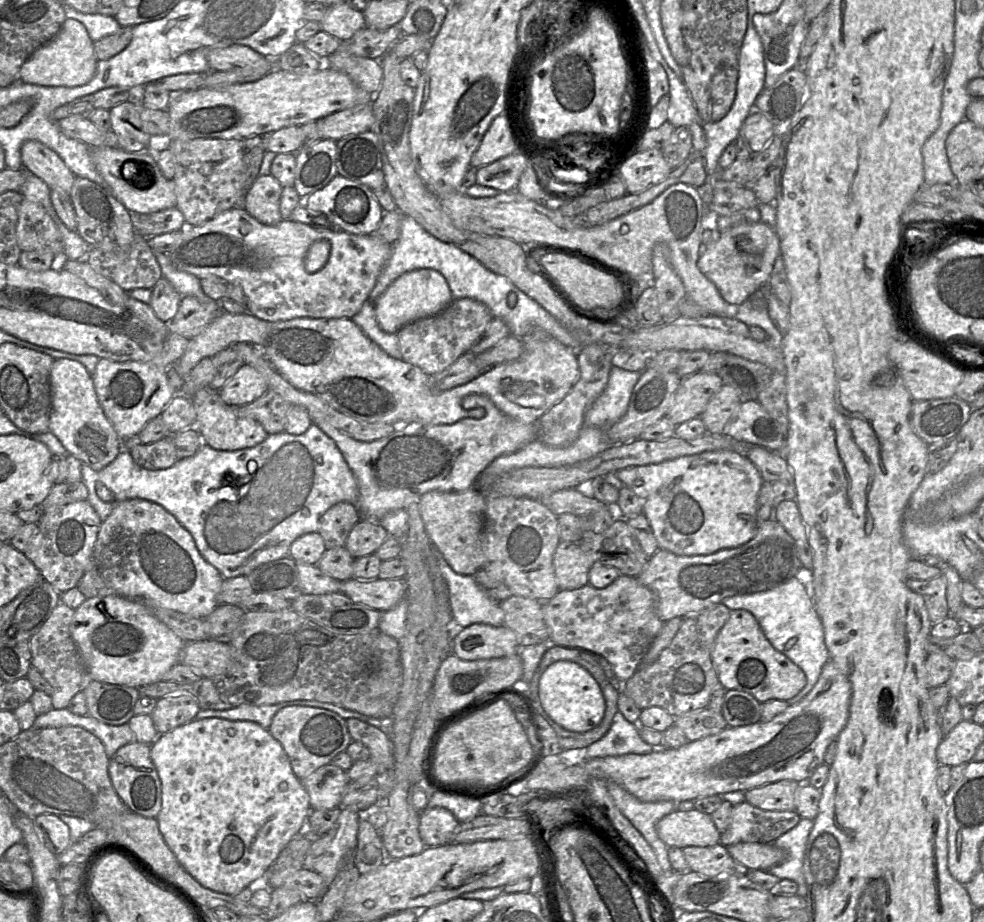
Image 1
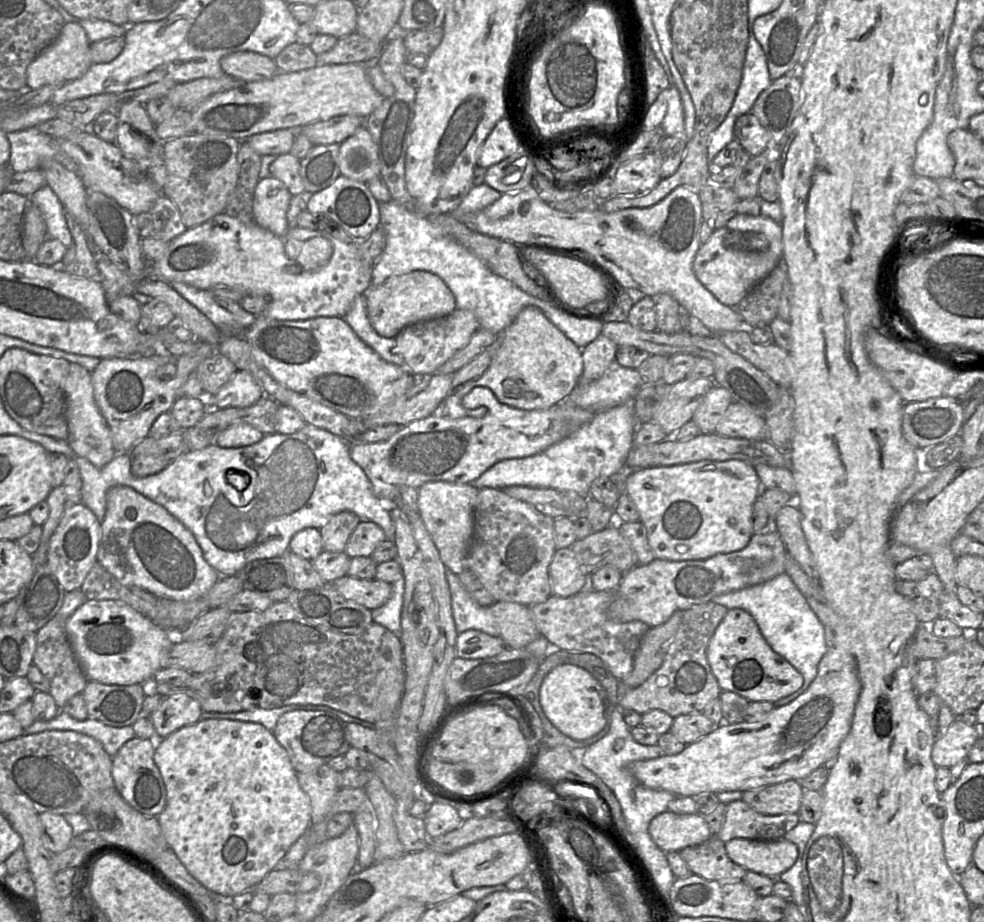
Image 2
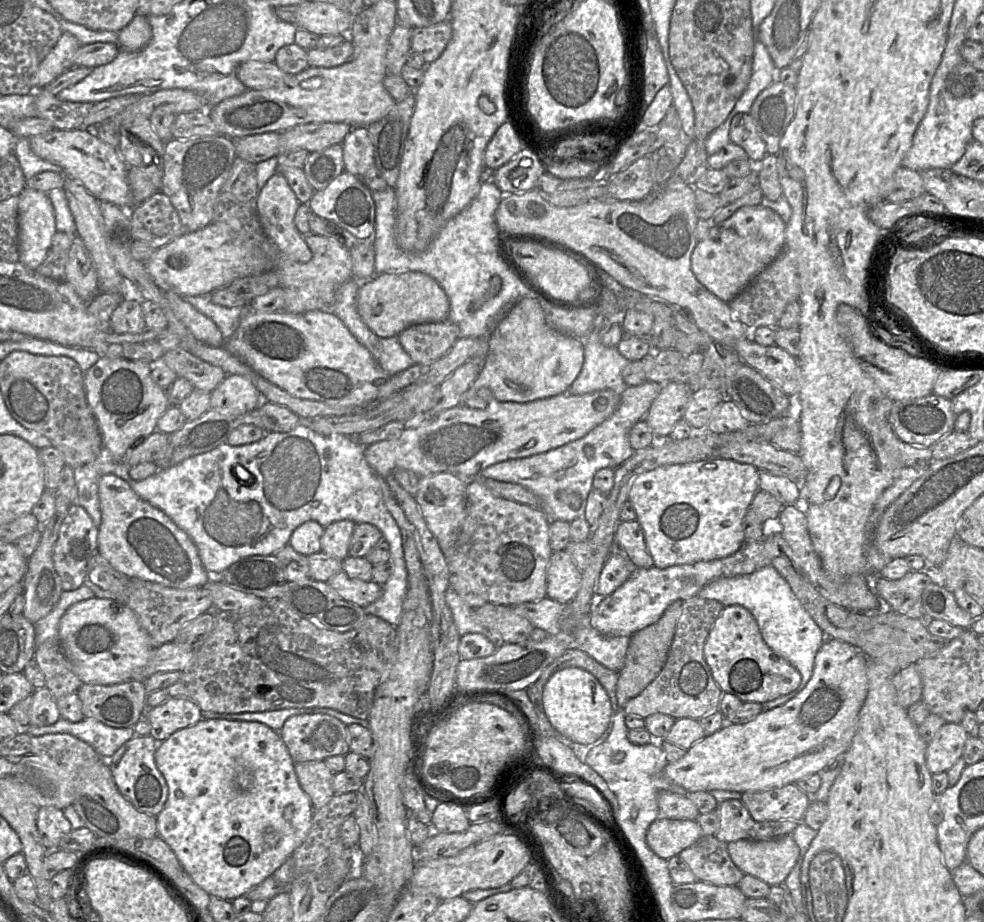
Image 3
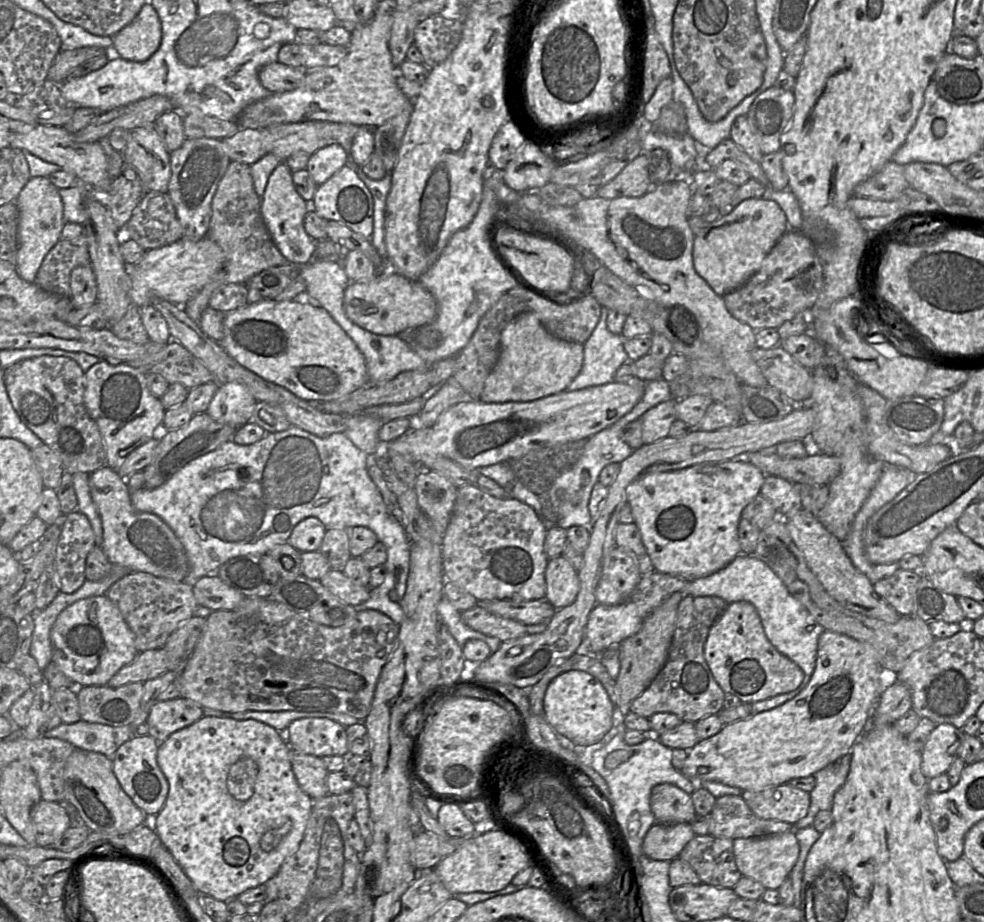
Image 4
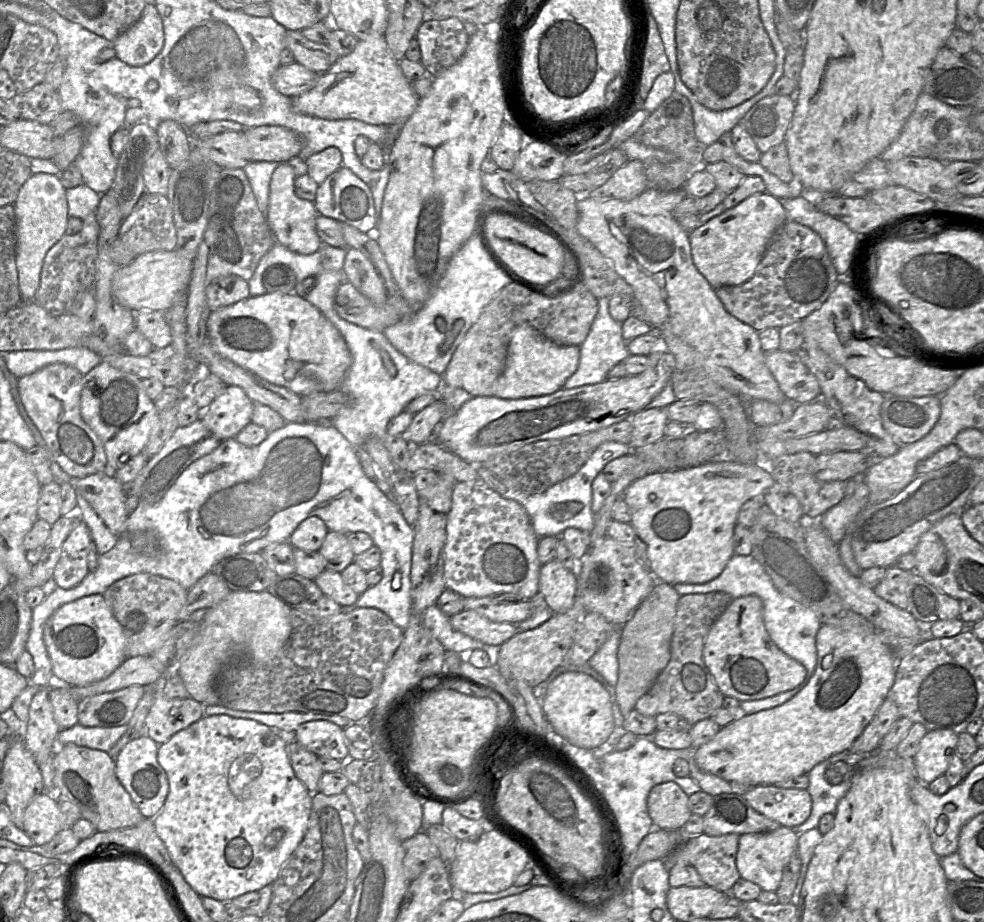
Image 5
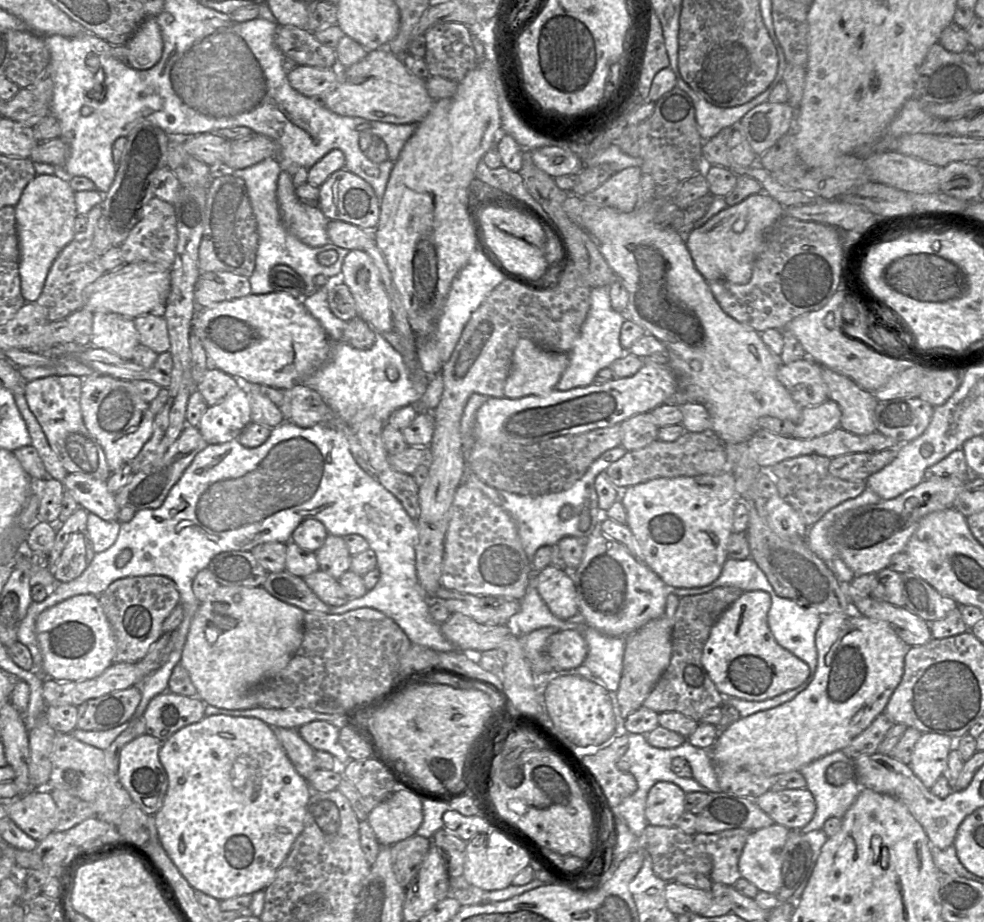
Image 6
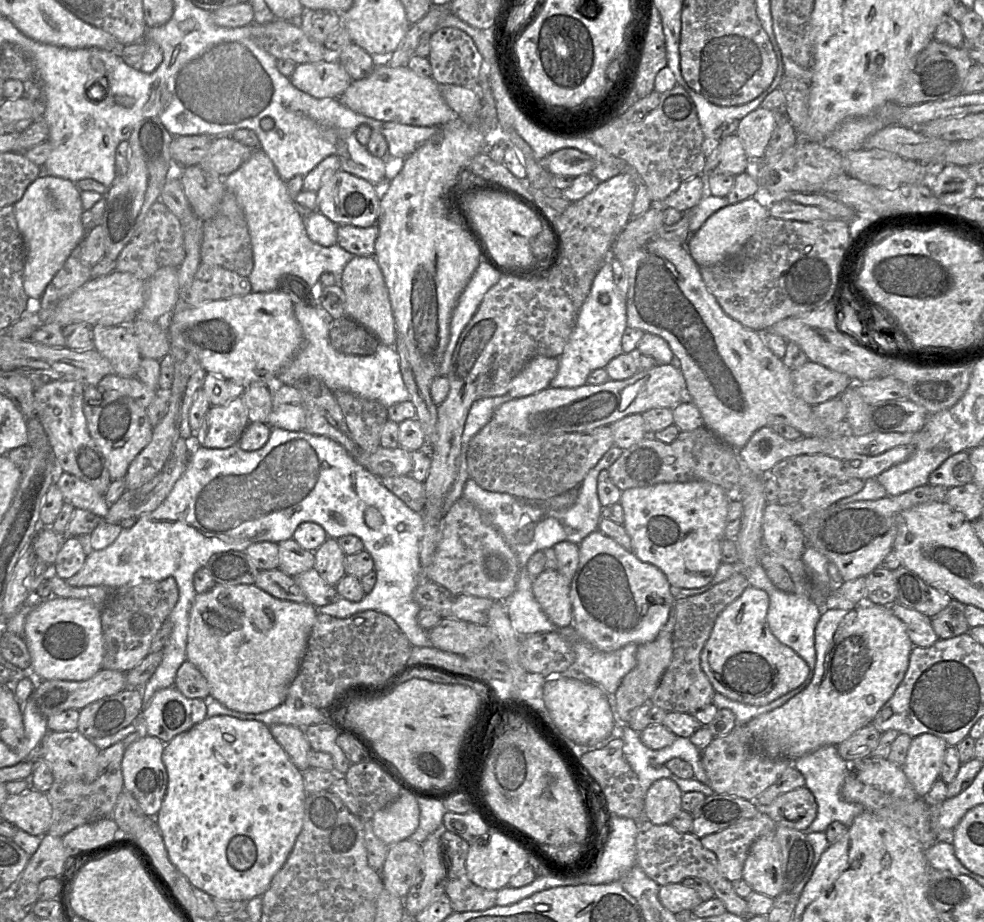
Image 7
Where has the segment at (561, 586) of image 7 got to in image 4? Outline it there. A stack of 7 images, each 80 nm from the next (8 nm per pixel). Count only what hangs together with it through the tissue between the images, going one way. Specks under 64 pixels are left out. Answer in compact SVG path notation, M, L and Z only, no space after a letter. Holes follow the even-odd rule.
M563 555L551 558L545 573L546 599L556 610L572 604L579 592L579 571Z

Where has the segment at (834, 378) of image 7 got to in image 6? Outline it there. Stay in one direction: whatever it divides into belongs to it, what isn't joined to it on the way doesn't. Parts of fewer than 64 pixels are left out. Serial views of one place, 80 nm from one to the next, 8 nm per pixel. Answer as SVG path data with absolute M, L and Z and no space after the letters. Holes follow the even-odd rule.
M808 357L781 364L777 378L802 408L817 406L828 400L822 366Z

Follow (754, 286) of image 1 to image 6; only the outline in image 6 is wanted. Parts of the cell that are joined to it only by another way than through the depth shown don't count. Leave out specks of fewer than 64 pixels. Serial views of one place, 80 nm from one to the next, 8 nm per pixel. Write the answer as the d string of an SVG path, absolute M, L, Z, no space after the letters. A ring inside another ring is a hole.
M754 194L729 206L685 236L685 244L698 272L707 282L724 280L734 284L750 281L755 261L762 251L765 231L785 214L785 207L771 196Z

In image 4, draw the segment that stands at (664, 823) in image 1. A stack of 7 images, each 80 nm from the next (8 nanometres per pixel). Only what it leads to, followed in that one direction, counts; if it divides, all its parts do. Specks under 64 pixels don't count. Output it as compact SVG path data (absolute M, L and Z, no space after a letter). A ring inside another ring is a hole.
M655 823L644 837L642 850L652 860L671 862L679 857L680 852L694 836L689 823Z

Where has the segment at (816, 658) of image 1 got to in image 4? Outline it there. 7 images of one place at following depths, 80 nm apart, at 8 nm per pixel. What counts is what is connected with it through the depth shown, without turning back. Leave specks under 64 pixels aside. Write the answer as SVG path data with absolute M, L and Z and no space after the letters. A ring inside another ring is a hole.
M739 554L727 566L706 577L688 582L684 595L717 596L730 604L747 601L757 610L771 644L784 656L796 663L804 673L802 683L795 690L751 704L752 714L771 710L794 698L808 684L816 666L818 639L822 626L788 591L782 580L764 562L754 555Z

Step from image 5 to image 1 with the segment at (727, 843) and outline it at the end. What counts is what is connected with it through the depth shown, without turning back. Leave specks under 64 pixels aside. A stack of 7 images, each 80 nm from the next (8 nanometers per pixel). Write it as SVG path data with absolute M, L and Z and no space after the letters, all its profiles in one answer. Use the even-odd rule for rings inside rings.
M718 843L714 846L688 846L682 849L688 869L709 877L746 875L749 869L737 862L728 849Z

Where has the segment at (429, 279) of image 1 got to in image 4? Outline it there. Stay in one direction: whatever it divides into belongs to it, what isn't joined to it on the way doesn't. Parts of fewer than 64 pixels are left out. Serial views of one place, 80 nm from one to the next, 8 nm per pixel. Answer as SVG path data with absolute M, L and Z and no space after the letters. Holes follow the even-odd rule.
M392 270L380 271L374 279L367 282L351 282L345 289L343 304L345 313L351 321L360 327L379 335L398 335L399 333L408 332L410 329L415 327L430 324L435 321L438 309L437 302L433 295L427 289L425 289L418 280L409 279Z

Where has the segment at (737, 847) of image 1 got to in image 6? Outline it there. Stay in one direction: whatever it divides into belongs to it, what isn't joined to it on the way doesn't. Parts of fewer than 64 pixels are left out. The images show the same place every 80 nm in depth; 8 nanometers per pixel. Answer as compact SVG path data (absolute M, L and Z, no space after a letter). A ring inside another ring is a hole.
M779 824L752 831L743 847L738 867L741 877L759 890L777 894L781 885L783 848L789 829Z

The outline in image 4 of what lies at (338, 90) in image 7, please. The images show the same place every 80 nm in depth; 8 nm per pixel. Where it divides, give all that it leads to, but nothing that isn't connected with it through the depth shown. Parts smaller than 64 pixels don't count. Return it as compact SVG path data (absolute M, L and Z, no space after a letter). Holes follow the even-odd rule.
M274 62L261 68L259 81L271 93L291 91L298 88L304 81L305 69L295 68Z

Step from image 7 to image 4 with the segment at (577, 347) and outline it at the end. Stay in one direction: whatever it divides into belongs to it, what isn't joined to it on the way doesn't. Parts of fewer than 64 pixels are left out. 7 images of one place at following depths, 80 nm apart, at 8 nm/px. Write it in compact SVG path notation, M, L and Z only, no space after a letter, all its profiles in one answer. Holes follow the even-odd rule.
M602 307L600 319L590 337L583 344L583 365L579 374L568 386L568 390L576 391L591 386L599 386L614 381L617 369L627 361L628 355L624 350L622 335L611 333L607 328L608 309Z

